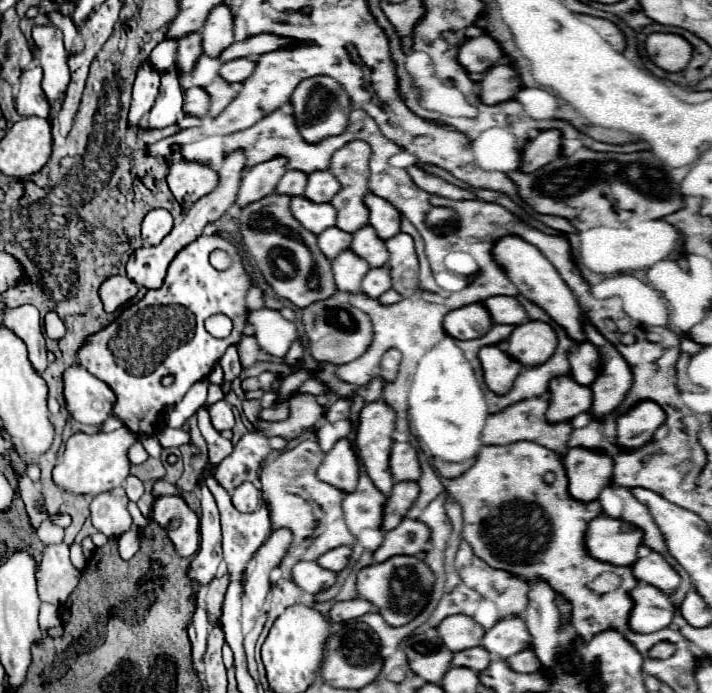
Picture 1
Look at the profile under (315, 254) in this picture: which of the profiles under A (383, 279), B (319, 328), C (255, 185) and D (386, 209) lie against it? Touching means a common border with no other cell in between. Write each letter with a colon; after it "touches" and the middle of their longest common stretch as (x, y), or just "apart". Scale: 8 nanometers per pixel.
A: apart
B: touches (321, 300)
C: touches (258, 199)
D: apart

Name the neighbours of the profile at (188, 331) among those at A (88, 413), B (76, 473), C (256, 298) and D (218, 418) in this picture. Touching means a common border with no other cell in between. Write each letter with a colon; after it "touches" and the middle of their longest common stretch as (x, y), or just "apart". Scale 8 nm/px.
A: touches (101, 381)
B: touches (131, 429)
C: touches (245, 298)
D: apart

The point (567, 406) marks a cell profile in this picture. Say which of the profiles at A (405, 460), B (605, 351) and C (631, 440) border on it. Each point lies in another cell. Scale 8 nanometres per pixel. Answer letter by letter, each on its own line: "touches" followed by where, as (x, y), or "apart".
A: apart
B: touches (592, 397)
C: apart

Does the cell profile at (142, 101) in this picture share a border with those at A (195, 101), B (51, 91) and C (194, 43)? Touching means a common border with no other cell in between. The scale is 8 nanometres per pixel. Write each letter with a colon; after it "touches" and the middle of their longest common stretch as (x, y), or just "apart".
A: apart
B: apart
C: apart

